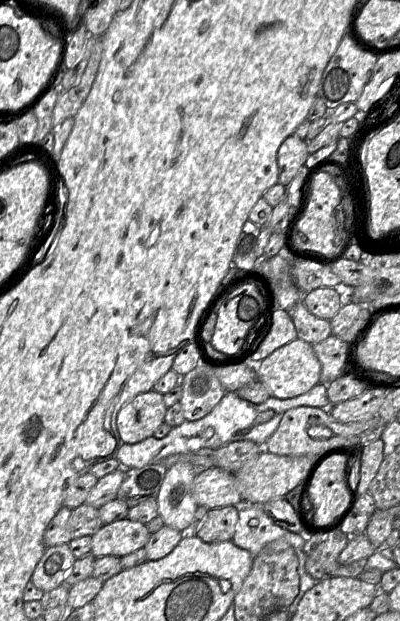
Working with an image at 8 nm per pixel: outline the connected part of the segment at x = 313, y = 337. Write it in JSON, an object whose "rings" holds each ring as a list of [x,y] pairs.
{"rings":[[[302,300],[288,312],[295,325],[298,339],[314,345],[332,335],[330,320],[318,318],[310,313]]]}

